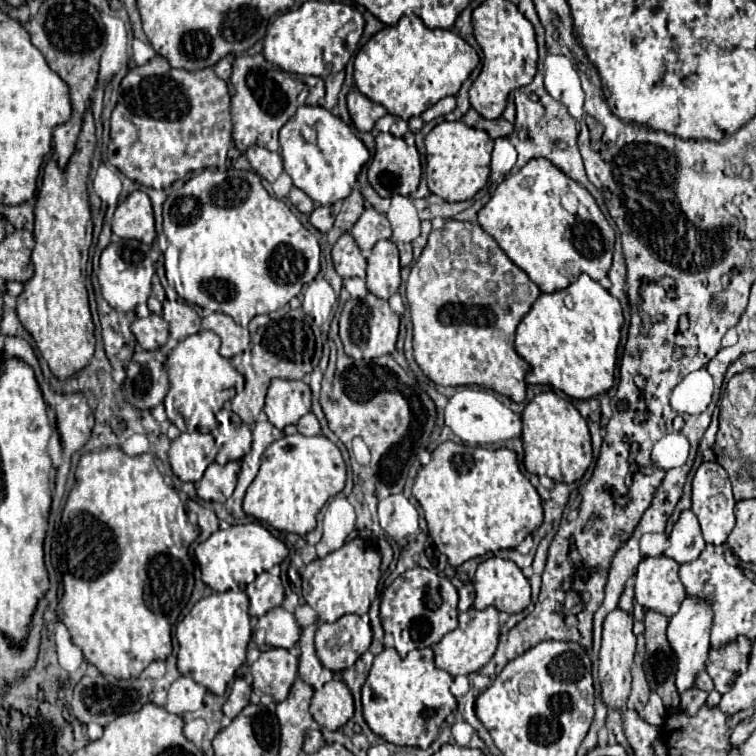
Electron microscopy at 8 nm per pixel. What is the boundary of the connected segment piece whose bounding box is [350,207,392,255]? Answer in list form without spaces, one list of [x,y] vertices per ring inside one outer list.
[[[366,209],[360,219],[354,223],[354,227],[350,229],[350,235],[356,239],[360,251],[364,255],[370,253],[370,249],[376,245],[376,241],[380,239],[390,239],[392,231],[390,231],[390,223],[386,219],[386,215],[378,213],[376,209]]]

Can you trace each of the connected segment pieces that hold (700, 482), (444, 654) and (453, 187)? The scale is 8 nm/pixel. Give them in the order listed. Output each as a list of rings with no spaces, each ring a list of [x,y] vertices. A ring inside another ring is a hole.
[[[700,465],[696,469],[694,481],[692,481],[692,511],[700,521],[700,529],[704,535],[704,541],[710,545],[722,545],[726,543],[730,531],[734,529],[734,497],[730,489],[728,473],[722,469],[722,465]]]
[[[470,607],[468,611],[460,613],[460,625],[454,631],[446,633],[446,637],[442,637],[442,641],[436,645],[436,649],[434,649],[436,667],[448,671],[452,677],[470,675],[470,673],[478,671],[492,659],[492,655],[498,647],[498,635],[500,635],[498,611],[494,607],[488,607],[484,611]]]
[[[442,121],[424,139],[426,143],[426,179],[432,193],[444,201],[472,199],[490,177],[490,155],[494,141],[482,129],[468,127],[464,121]]]

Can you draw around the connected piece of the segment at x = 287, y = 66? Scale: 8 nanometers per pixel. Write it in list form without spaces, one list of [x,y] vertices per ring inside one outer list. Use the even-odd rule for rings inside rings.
[[[306,1],[300,5],[300,9],[288,10],[270,23],[264,37],[264,57],[290,73],[328,77],[346,67],[358,47],[362,29],[364,17],[356,7],[338,1]],[[352,19],[356,23],[354,33],[338,37],[338,29],[342,29]]]

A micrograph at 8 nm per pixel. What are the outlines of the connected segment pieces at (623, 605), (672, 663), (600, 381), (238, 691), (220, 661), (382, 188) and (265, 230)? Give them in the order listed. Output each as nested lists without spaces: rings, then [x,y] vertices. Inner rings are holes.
[[[628,583],[622,591],[622,597],[620,597],[620,609],[632,611],[632,603],[634,603],[634,587],[632,587],[632,583]]]
[[[648,611],[644,619],[646,631],[646,659],[644,659],[644,671],[650,681],[652,691],[656,691],[668,713],[680,709],[680,695],[674,685],[676,671],[678,671],[678,657],[672,651],[668,639],[666,639],[666,627],[668,617],[656,611]]]
[[[580,275],[561,291],[542,293],[516,329],[516,353],[530,365],[526,383],[550,385],[574,399],[606,393],[614,385],[614,361],[618,361],[622,325],[620,301],[588,275]],[[565,295],[572,296],[572,309],[564,305]]]
[[[238,677],[230,689],[230,695],[224,703],[224,715],[234,719],[248,703],[250,703],[250,693],[252,693],[252,687],[248,681],[244,681],[242,677]]]
[[[224,591],[202,597],[176,627],[176,639],[180,643],[178,671],[214,695],[224,695],[236,669],[246,661],[246,645],[252,637],[248,607],[250,601],[244,591]]]
[[[380,133],[376,139],[376,153],[368,167],[368,183],[380,197],[394,193],[410,195],[418,189],[422,175],[418,155],[412,155],[404,139],[390,133]]]
[[[204,169],[202,173],[190,177],[180,189],[172,191],[168,195],[168,199],[164,201],[164,233],[168,237],[168,249],[164,251],[164,267],[168,283],[190,305],[198,305],[198,307],[202,307],[206,311],[222,311],[222,313],[230,315],[242,327],[246,327],[254,315],[272,313],[272,311],[284,307],[292,297],[298,297],[302,287],[306,283],[310,283],[320,273],[320,245],[318,245],[318,239],[310,231],[304,229],[300,219],[290,211],[289,204],[286,205],[286,201],[282,201],[282,198],[287,199],[287,197],[275,193],[275,191],[273,192],[275,197],[272,197],[264,189],[260,177],[256,174],[254,171],[238,171],[238,169],[232,169],[232,173],[230,171],[218,171],[218,169]]]

